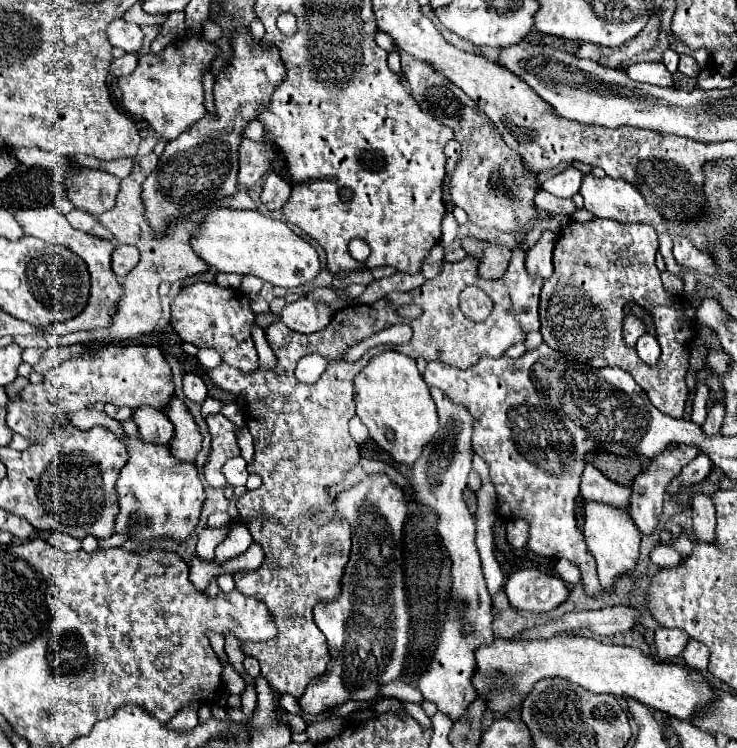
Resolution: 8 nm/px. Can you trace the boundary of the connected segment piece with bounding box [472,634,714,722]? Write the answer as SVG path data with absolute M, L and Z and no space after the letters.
M556 634L548 640L516 640L494 638L490 644L474 650L476 672L472 686L476 696L486 698L486 708L494 714L506 716L524 702L532 686L544 678L566 678L590 692L612 694L620 698L638 700L654 710L666 712L680 720L690 722L700 706L714 700L712 686L700 672L678 664L656 664L652 656L644 656L636 648L612 646L578 634Z

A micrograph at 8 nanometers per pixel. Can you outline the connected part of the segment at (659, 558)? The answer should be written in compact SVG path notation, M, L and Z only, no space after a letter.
M658 544L658 546L652 550L650 558L652 558L652 562L658 564L660 568L676 566L676 564L682 560L682 556L680 556L672 546L666 546L666 544Z

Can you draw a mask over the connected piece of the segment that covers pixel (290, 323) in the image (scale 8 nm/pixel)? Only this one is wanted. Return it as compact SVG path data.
M300 298L296 302L286 304L280 318L288 328L296 332L311 334L322 330L326 324L330 324L332 310L324 302L318 302L312 298Z

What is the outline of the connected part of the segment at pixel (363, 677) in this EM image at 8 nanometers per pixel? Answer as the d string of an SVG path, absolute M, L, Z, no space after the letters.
M370 474L354 488L342 492L336 498L338 512L352 526L352 550L342 576L342 590L334 602L318 602L314 606L314 624L326 636L328 652L334 662L322 676L314 678L300 698L304 716L320 714L328 708L340 706L348 700L364 700L378 696L380 686L394 682L404 672L404 662L410 644L410 614L404 592L404 572L402 572L402 526L408 514L406 502L402 500L402 490L390 482L386 474Z

